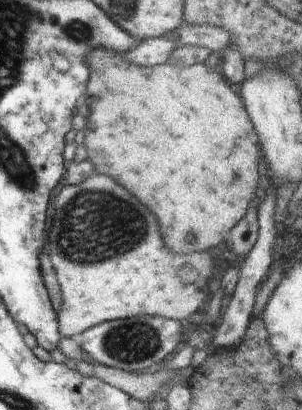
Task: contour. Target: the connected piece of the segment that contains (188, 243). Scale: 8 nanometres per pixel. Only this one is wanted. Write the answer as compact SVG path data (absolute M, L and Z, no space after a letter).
M106 49L90 51L84 61L92 71L86 91L90 115L83 129L83 144L86 147L88 143L88 159L96 173L112 177L152 209L160 221L162 239L172 253L222 247L228 231L247 212L260 177L261 145L239 89L234 88L219 69L214 70L206 64L174 67L162 63L154 67L136 67L122 59L122 55L108 53Z

